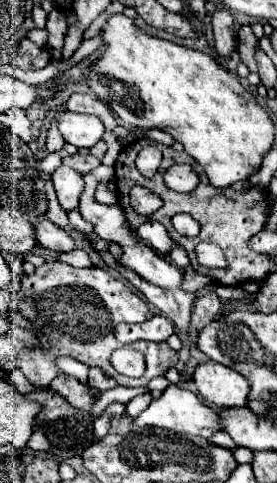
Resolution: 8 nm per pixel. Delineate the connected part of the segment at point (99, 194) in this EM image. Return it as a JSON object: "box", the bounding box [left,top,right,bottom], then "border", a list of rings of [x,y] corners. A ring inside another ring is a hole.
{"box":[95,182,118,205],"border":[[[102,182],[97,186],[95,198],[99,203],[106,205],[113,205],[118,202],[117,193],[110,191],[106,186],[106,182]]]}

